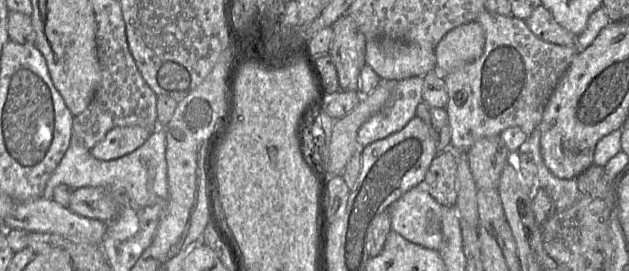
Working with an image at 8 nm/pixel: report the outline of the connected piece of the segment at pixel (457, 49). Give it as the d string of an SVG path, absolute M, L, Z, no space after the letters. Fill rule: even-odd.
M477 21L453 28L435 46L436 69L446 75L479 58L484 50L485 33Z

